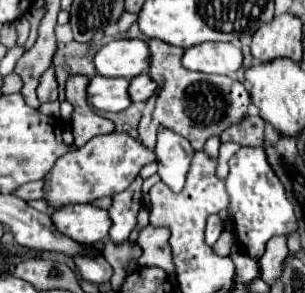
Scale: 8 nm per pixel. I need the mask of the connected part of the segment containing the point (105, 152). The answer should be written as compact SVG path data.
M110 133L110 135L98 135L90 139L84 147L68 151L62 155L50 173L46 175L46 199L50 203L50 209L56 211L64 205L72 203L92 203L94 199L106 197L106 195L116 195L124 191L138 171L154 161L154 153L144 147L138 139L132 139L126 133Z

